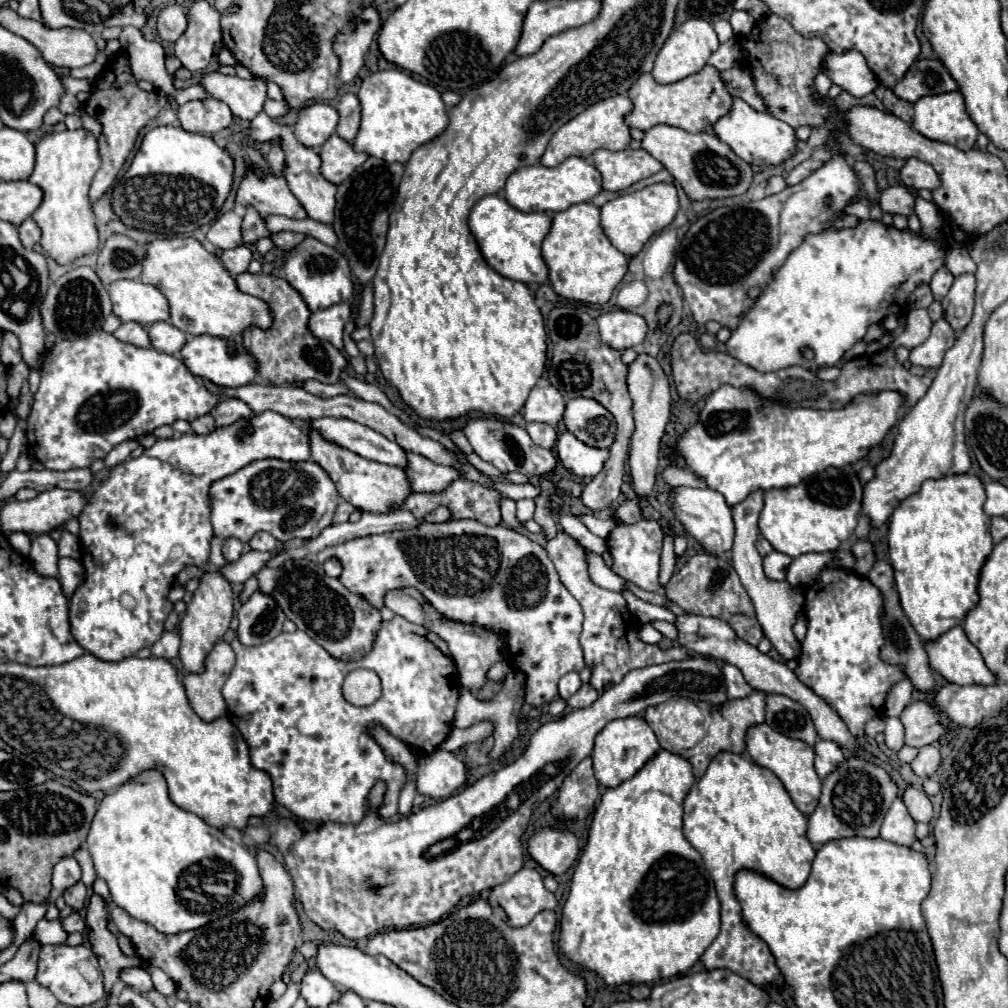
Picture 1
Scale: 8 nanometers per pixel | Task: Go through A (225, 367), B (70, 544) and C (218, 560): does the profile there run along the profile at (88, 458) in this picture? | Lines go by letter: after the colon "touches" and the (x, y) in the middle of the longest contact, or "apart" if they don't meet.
A: touches (191, 372)
B: apart
C: apart

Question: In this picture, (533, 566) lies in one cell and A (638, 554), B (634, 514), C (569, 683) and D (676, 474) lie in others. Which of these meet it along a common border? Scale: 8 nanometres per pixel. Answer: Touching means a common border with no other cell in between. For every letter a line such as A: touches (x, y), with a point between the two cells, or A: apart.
A: apart
B: apart
C: touches (561, 677)
D: apart

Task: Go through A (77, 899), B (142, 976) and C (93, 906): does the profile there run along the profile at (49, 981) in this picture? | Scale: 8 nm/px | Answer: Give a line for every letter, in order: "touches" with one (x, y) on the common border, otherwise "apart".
A: apart
B: apart
C: touches (99, 967)

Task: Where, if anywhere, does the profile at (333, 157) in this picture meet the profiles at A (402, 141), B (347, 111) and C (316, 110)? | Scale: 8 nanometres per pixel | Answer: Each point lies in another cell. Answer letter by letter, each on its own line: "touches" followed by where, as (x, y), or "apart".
A: touches (359, 152)
B: touches (343, 139)
C: touches (325, 141)

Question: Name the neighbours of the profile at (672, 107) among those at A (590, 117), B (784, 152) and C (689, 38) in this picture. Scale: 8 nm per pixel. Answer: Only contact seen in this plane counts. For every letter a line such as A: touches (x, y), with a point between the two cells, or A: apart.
A: touches (628, 112)
B: touches (723, 115)
C: touches (676, 80)

